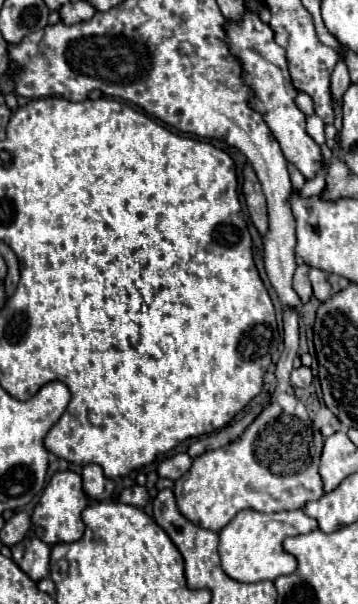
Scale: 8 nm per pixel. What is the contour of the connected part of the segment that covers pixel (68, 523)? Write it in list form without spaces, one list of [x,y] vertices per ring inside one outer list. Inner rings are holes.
[[[58,471],[52,475],[50,483],[46,485],[34,513],[32,513],[32,531],[38,539],[46,541],[48,545],[56,543],[72,543],[78,541],[86,529],[82,521],[82,511],[90,505],[90,497],[82,493],[82,477],[74,471]]]

